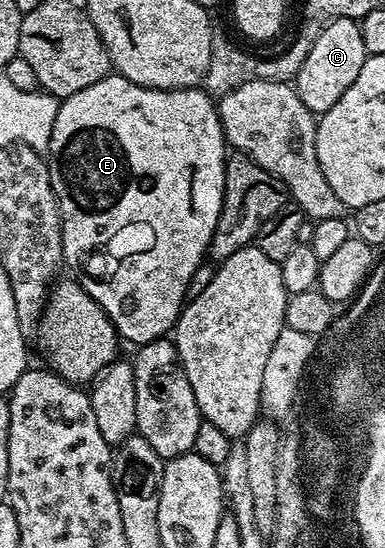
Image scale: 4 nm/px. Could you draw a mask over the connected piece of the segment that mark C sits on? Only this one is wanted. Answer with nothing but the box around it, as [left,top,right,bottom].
[292,18,367,115]

